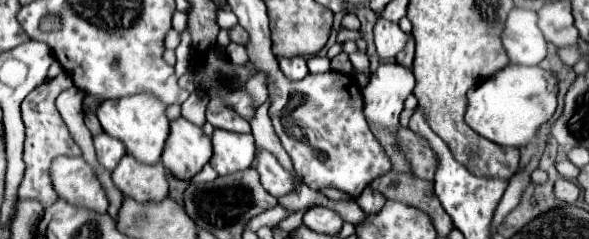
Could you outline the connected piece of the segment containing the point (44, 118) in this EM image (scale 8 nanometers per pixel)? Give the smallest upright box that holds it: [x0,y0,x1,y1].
[18,72,80,207]

